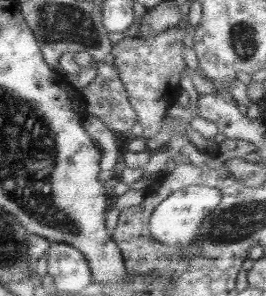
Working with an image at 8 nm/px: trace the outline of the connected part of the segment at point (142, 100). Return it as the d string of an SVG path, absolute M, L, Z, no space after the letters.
M177 25L148 38L125 36L112 44L112 55L117 67L121 89L125 90L128 102L136 115L137 125L141 125L140 137L148 138L159 131L162 119L180 93L179 76L185 65L181 58L181 37L184 29Z

